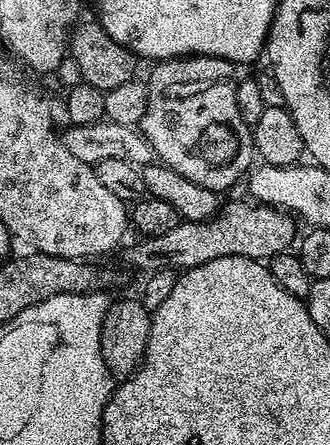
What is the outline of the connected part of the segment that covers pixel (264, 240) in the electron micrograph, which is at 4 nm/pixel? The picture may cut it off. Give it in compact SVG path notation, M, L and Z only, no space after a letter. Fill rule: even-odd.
M248 200L245 201L233 201L230 205L222 204L217 216L209 221L181 219L164 235L138 240L138 245L133 245L126 251L126 263L133 269L145 269L144 271L154 269L184 271L199 267L203 263L211 263L211 259L250 257L264 262L277 253L286 252L292 246L289 244L292 243L293 236L294 241L298 236L298 222L282 210L258 207Z

